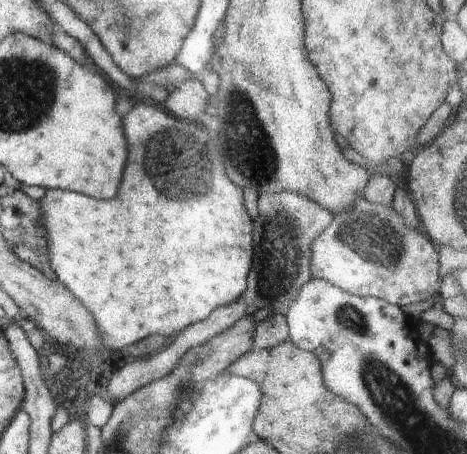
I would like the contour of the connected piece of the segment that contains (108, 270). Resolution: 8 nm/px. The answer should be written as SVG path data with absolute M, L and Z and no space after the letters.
M136 104L130 110L130 114L124 116L124 132L128 136L126 138L128 140L128 164L126 164L126 172L120 184L120 202L118 202L118 196L114 196L114 200L94 200L82 194L66 192L66 190L48 190L48 194L40 200L42 202L41 212L43 216L46 216L46 228L48 228L51 268L58 276L57 281L60 280L62 287L66 286L72 292L72 296L78 302L82 302L84 308L92 314L96 322L95 326L100 330L99 336L110 351L122 351L122 348L126 348L128 344L134 344L150 334L162 334L162 336L178 334L186 326L198 320L205 320L214 308L239 300L247 290L247 277L253 260L253 224L244 208L242 190L228 180L224 172L222 156L218 154L216 146L210 142L204 128L190 124L190 122L192 121L178 119L164 109L156 110L154 106L148 106L148 104Z

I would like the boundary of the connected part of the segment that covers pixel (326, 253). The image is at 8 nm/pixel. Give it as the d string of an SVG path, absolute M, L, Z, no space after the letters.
M359 197L355 204L333 216L332 221L311 243L311 277L323 279L350 295L377 297L398 307L429 300L439 293L439 252L418 231L406 227L403 218L392 207L371 204Z

